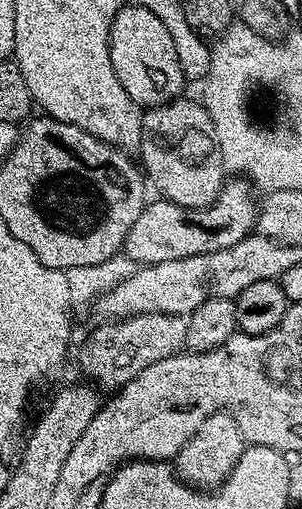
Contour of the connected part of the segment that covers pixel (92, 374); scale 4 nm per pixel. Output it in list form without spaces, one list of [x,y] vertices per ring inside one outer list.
[[[136,314],[132,318],[108,320],[80,346],[80,370],[85,379],[108,392],[134,380],[150,364],[166,360],[185,349],[187,317],[178,314]]]

